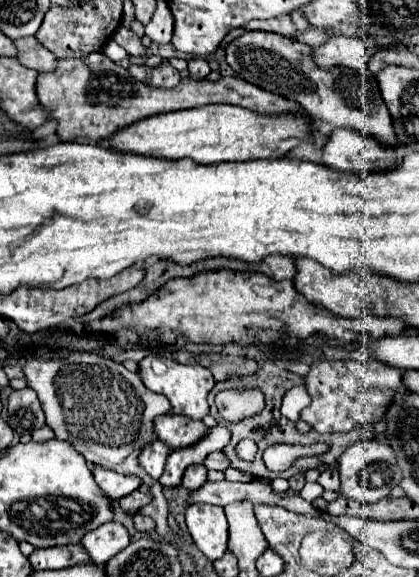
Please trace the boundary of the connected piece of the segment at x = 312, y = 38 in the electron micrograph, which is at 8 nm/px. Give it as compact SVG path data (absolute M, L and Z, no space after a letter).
M310 28L306 34L300 34L298 36L298 40L300 42L306 42L308 46L320 46L322 42L326 42L330 36L328 34L324 34L322 30L316 30L316 28Z

